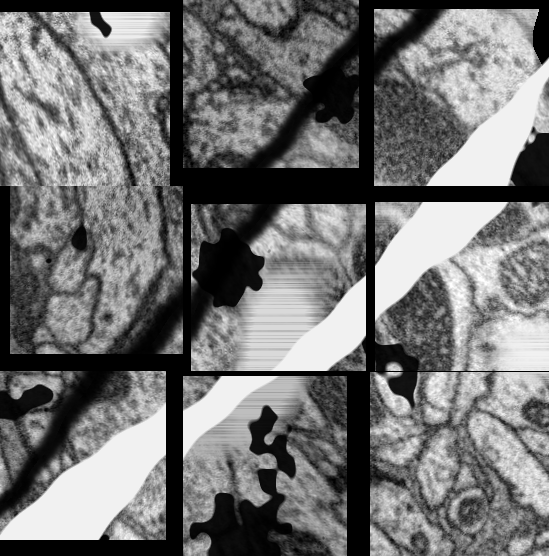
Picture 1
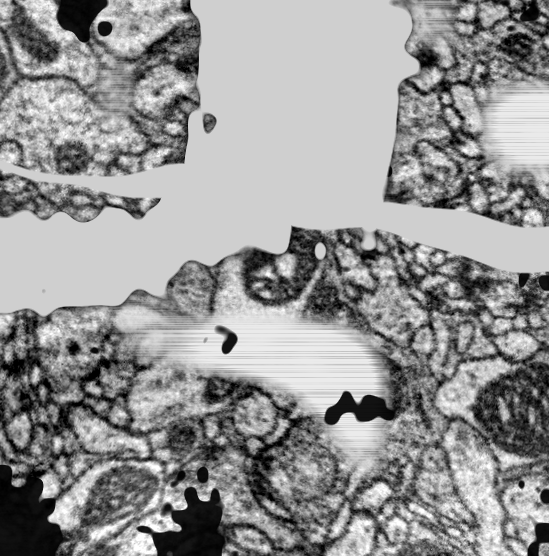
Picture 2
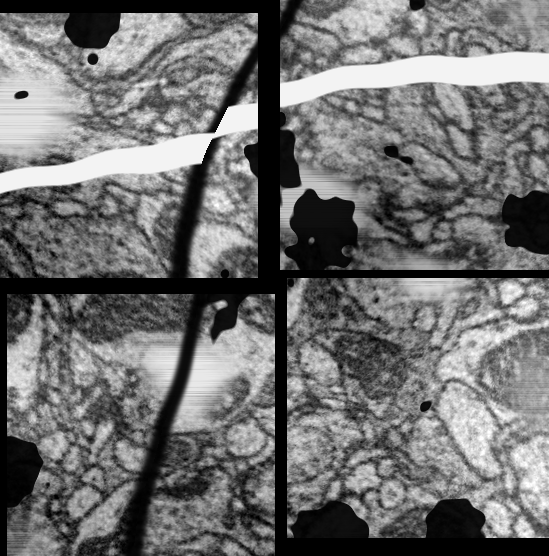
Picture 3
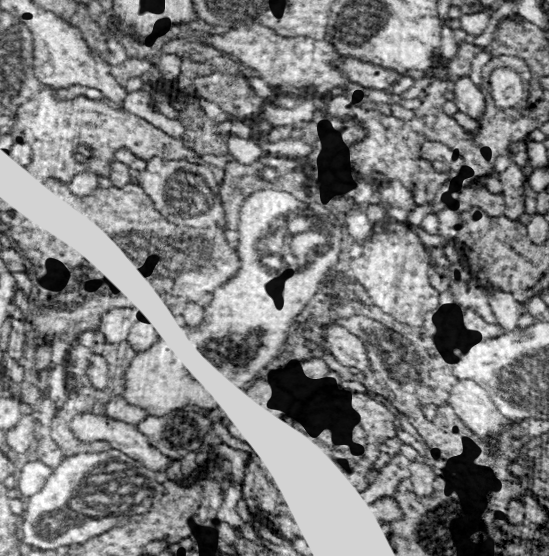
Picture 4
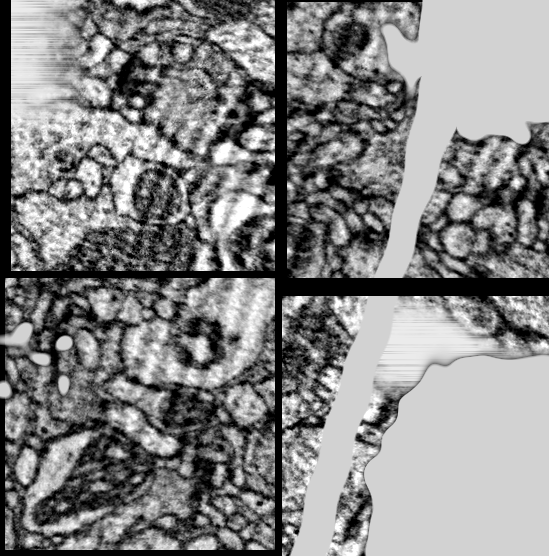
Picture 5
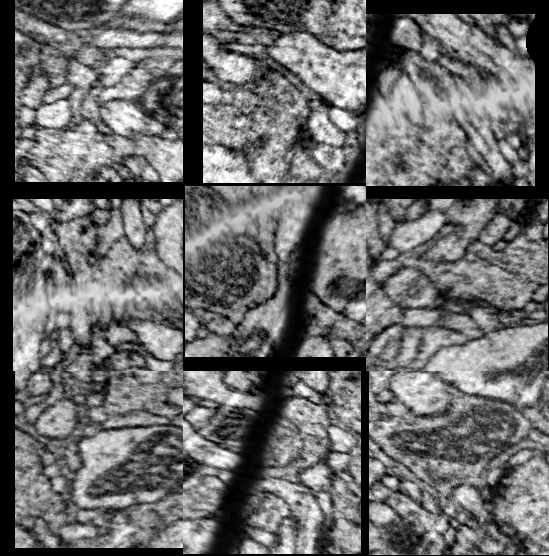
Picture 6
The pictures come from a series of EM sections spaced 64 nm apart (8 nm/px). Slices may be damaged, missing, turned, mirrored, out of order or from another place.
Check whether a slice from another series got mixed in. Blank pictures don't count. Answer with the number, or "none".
1

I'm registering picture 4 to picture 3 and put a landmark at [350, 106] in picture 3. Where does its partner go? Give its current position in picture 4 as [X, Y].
[382, 112]

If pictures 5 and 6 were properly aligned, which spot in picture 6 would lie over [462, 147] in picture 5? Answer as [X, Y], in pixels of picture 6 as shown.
[410, 129]

